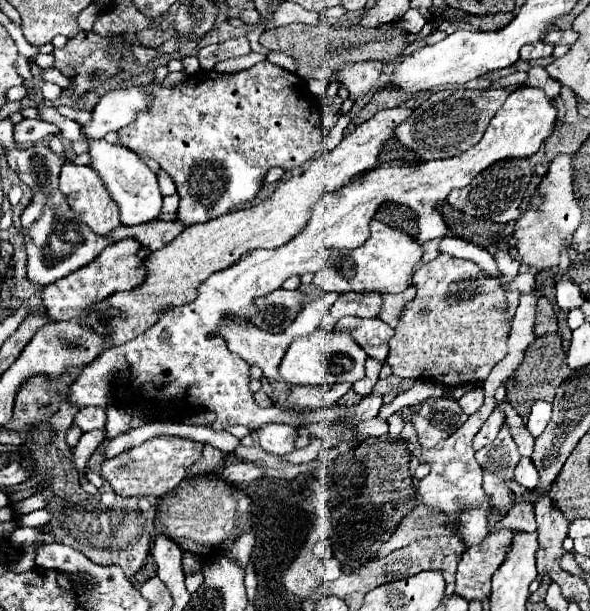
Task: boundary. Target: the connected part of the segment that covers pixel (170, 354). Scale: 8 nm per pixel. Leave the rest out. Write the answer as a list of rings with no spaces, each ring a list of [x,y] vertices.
[[[521,87],[515,89],[507,101],[497,109],[495,117],[489,121],[489,127],[485,131],[485,135],[481,137],[481,141],[471,147],[469,151],[455,155],[451,159],[441,159],[441,161],[425,161],[421,165],[409,165],[403,161],[389,161],[389,163],[381,163],[379,167],[375,167],[373,171],[365,173],[361,179],[345,185],[339,193],[329,193],[323,195],[319,199],[319,203],[313,209],[313,217],[307,223],[307,227],[293,237],[289,243],[285,243],[279,249],[267,251],[267,249],[255,249],[251,251],[247,257],[241,257],[237,261],[237,265],[231,265],[229,269],[223,269],[215,275],[211,275],[207,281],[203,281],[203,285],[199,285],[199,293],[195,297],[195,301],[175,307],[175,309],[167,309],[167,313],[159,315],[159,321],[147,329],[143,335],[119,345],[119,347],[109,347],[105,349],[95,361],[91,361],[87,367],[81,369],[81,373],[73,379],[73,383],[69,385],[69,393],[67,393],[67,403],[77,407],[79,411],[85,407],[101,407],[107,411],[107,403],[113,401],[111,405],[139,405],[139,403],[155,403],[157,407],[163,405],[177,405],[177,419],[191,415],[191,413],[203,413],[203,411],[211,411],[217,415],[215,421],[207,423],[205,427],[213,429],[213,431],[227,431],[227,427],[233,425],[243,425],[251,431],[261,429],[267,423],[289,423],[295,427],[303,427],[303,425],[315,425],[315,423],[331,423],[335,419],[349,419],[349,421],[363,421],[363,419],[373,419],[377,417],[383,399],[377,395],[369,395],[363,397],[361,403],[353,405],[353,407],[323,407],[317,411],[307,411],[307,413],[295,413],[295,411],[285,411],[279,407],[269,407],[263,409],[255,403],[253,393],[249,391],[249,365],[239,359],[237,355],[233,355],[227,349],[227,343],[223,341],[221,335],[221,327],[223,323],[227,323],[229,319],[241,319],[251,323],[251,319],[255,317],[255,299],[263,297],[275,289],[279,289],[283,285],[285,279],[289,279],[291,275],[303,275],[303,273],[315,273],[325,265],[329,258],[329,249],[355,249],[361,247],[367,237],[369,237],[369,221],[373,219],[377,207],[383,201],[395,201],[395,203],[403,203],[409,205],[417,215],[419,215],[419,233],[415,235],[415,241],[425,243],[429,239],[437,239],[437,237],[445,237],[447,227],[445,221],[441,217],[441,213],[435,209],[435,205],[439,201],[445,201],[449,191],[455,187],[465,187],[471,183],[471,179],[475,175],[479,175],[483,169],[487,169],[489,165],[493,165],[495,161],[501,159],[527,159],[533,153],[539,151],[541,143],[547,139],[547,135],[551,135],[553,125],[555,125],[555,117],[557,111],[553,107],[553,103],[545,97],[543,91],[533,89],[533,87]]]

